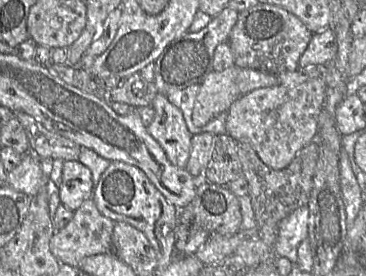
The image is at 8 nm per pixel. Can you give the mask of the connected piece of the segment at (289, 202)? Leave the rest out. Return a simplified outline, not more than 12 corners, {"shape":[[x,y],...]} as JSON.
{"shape":[[237,141],[258,225],[272,248],[279,223],[309,201],[323,144],[312,141],[284,169]]}

